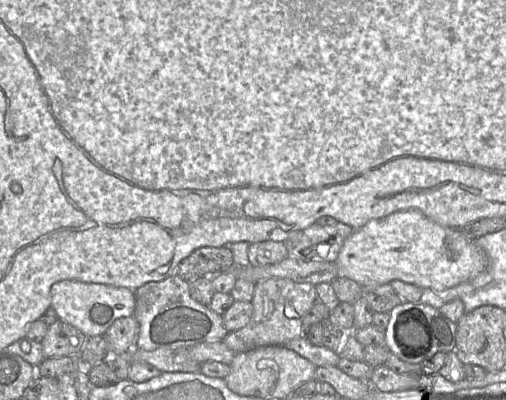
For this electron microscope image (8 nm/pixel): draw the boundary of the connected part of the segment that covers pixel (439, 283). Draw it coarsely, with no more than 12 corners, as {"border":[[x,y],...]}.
{"border":[[415,209],[344,241],[337,276],[442,291],[488,266],[458,228]]}

